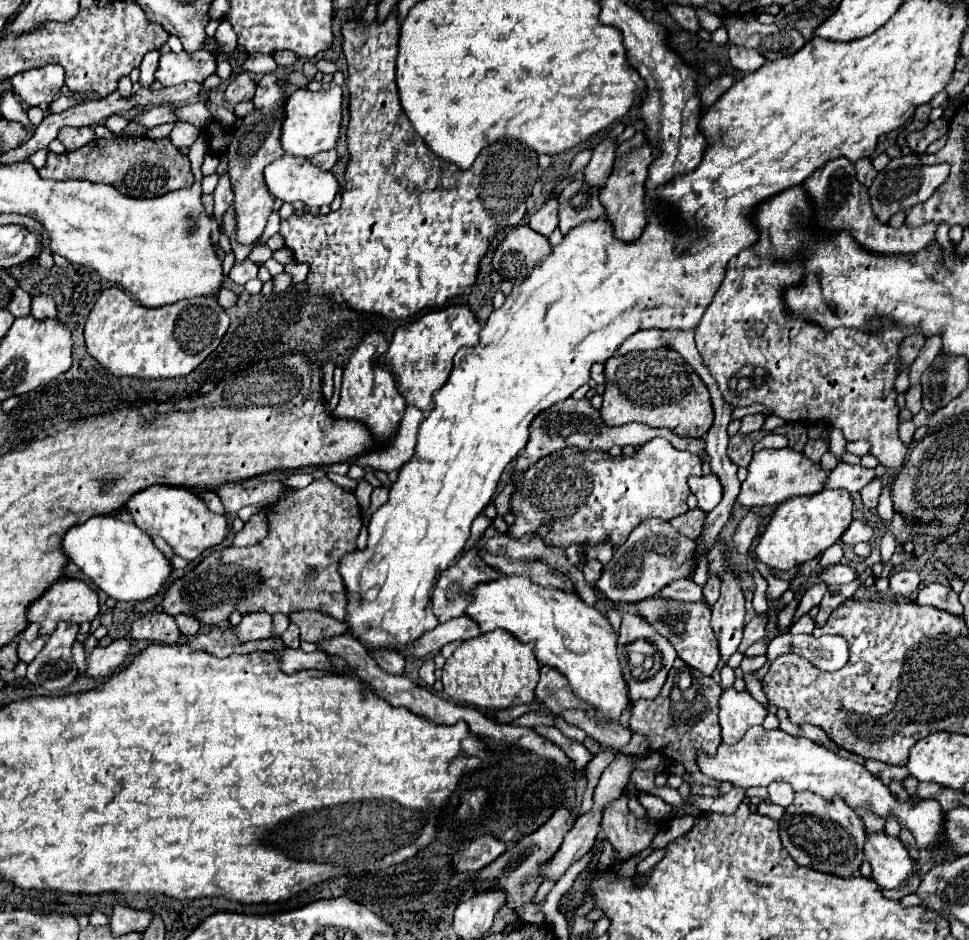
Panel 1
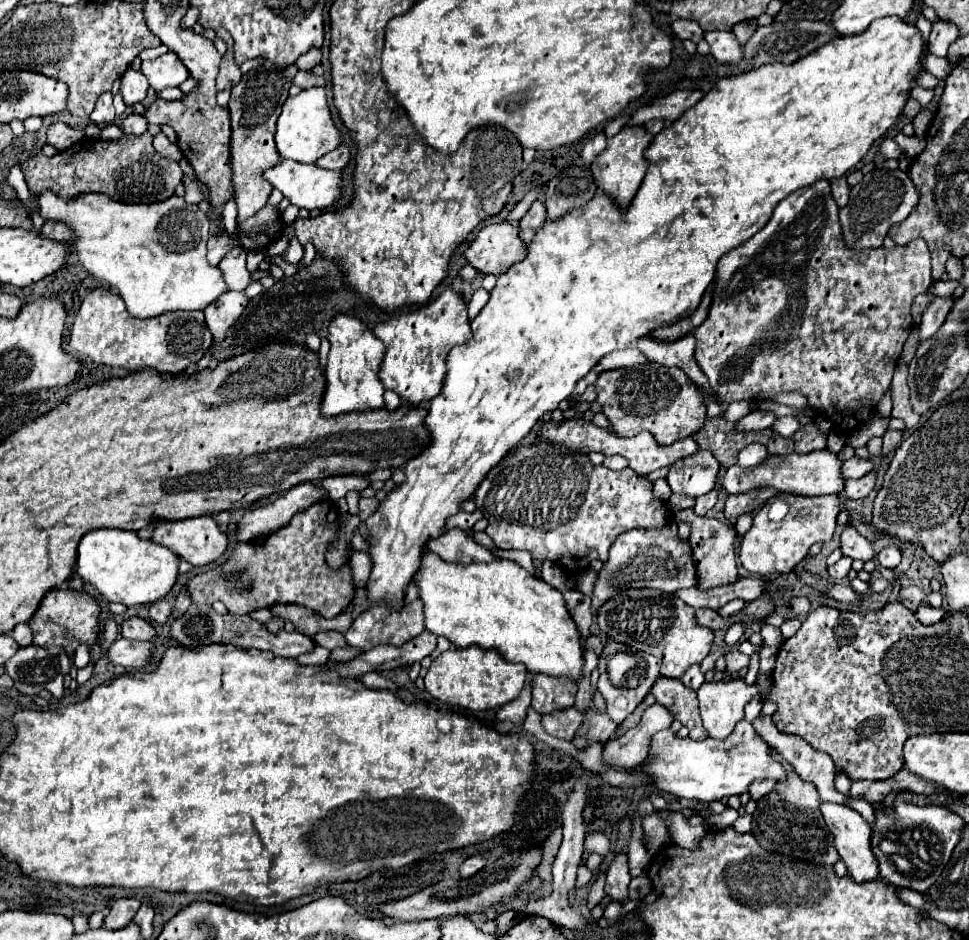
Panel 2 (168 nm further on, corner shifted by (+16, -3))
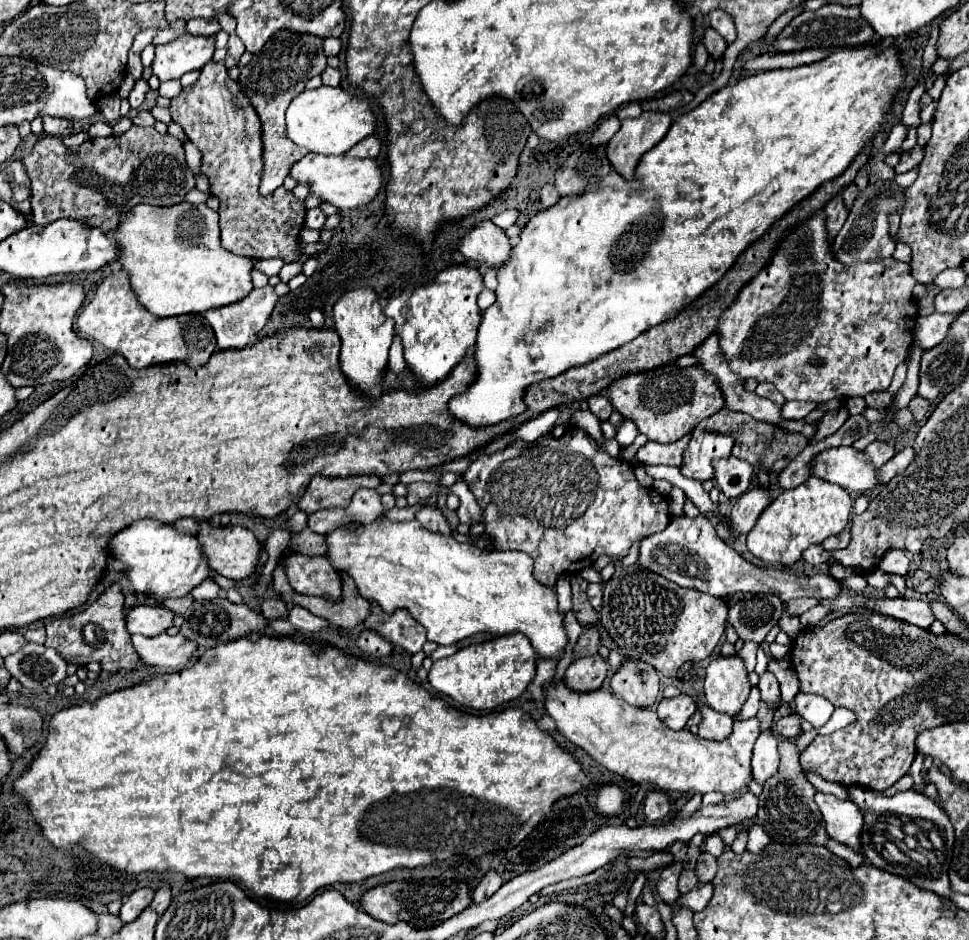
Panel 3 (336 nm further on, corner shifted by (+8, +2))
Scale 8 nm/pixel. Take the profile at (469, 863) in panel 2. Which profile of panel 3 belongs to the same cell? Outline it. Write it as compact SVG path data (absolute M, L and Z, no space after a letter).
M488 870L488 872L480 878L478 886L476 886L474 892L472 892L474 902L482 902L482 900L488 898L490 894L494 894L500 886L502 886L502 878L496 874L496 870Z

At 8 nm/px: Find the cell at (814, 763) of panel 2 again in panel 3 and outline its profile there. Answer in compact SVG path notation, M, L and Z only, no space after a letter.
M766 670L766 674L760 676L758 688L760 688L760 694L762 694L762 702L764 702L772 712L776 712L776 710L780 708L780 704L782 704L782 696L780 696L780 684L778 684L778 680L774 678L774 674Z

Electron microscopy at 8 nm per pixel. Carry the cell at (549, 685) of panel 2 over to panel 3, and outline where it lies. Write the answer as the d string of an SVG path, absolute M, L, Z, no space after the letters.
M598 654L592 658L580 658L566 668L564 684L574 692L592 692L598 690L608 674L608 662Z

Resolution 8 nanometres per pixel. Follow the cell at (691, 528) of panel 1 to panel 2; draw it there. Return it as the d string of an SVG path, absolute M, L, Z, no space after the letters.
M692 509L678 511L676 523L680 523L680 521L690 523L690 527L692 527L688 541L692 547L694 565L698 569L698 587L710 589L710 587L734 583L736 577L738 577L738 569L736 569L736 563L734 563L734 543L736 543L736 537L738 537L736 529L732 525L718 521L718 519L700 517Z

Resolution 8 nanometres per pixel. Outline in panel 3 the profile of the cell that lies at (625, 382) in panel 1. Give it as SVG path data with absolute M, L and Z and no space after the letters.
M664 364L654 370L632 372L614 380L606 388L606 394L624 418L636 422L640 434L662 444L676 442L684 434L690 434L702 420L710 418L724 406L716 380L712 380L710 374L704 374L700 366L680 368L676 364Z

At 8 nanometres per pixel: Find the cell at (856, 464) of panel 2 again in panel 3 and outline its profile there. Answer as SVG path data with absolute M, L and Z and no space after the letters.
M874 440L872 444L868 444L864 448L864 454L866 454L866 458L872 466L880 468L882 464L886 464L896 454L896 450L892 446L888 446L886 442L882 442L882 440Z

